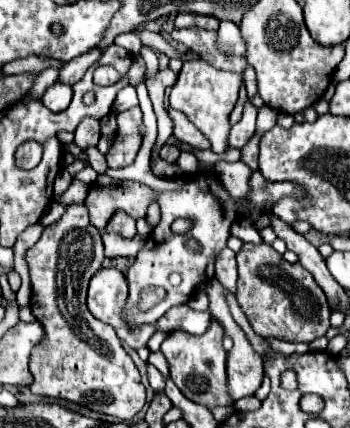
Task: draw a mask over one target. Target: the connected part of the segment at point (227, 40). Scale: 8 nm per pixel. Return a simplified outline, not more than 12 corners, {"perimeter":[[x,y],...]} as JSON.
{"perimeter":[[222,20],[218,44],[222,52],[244,56],[238,26]]}

